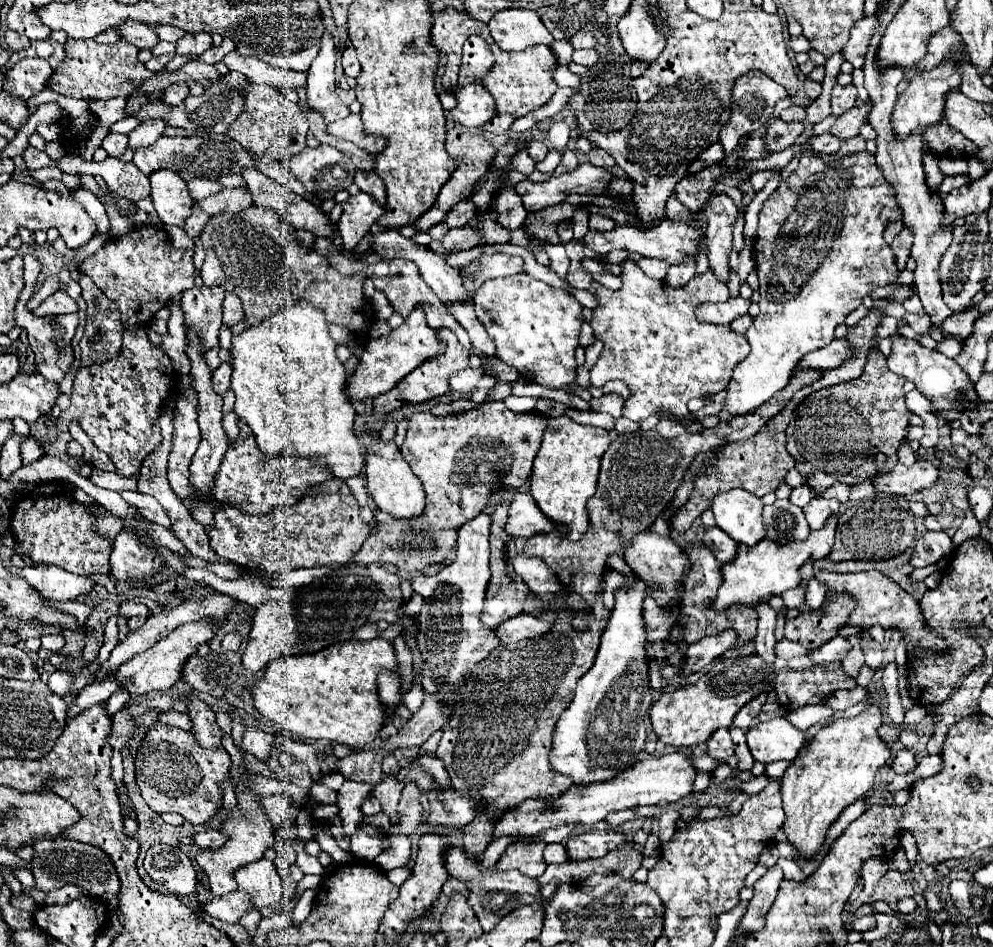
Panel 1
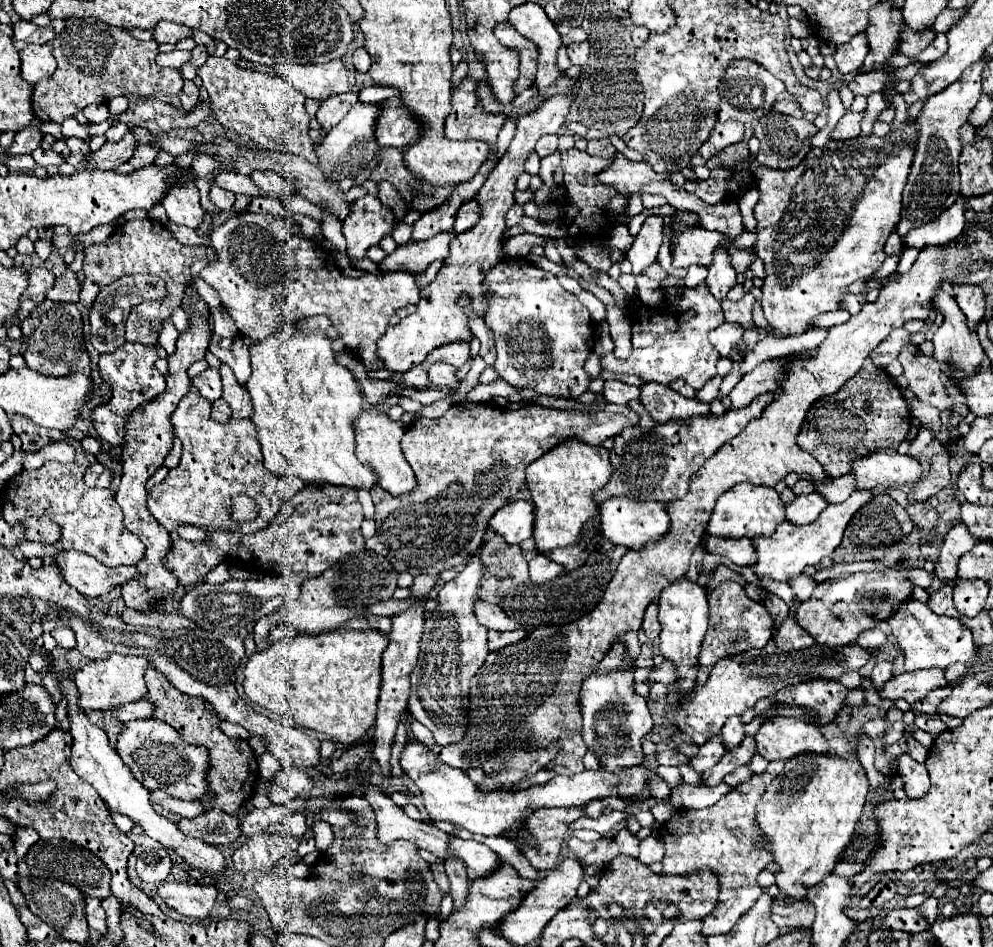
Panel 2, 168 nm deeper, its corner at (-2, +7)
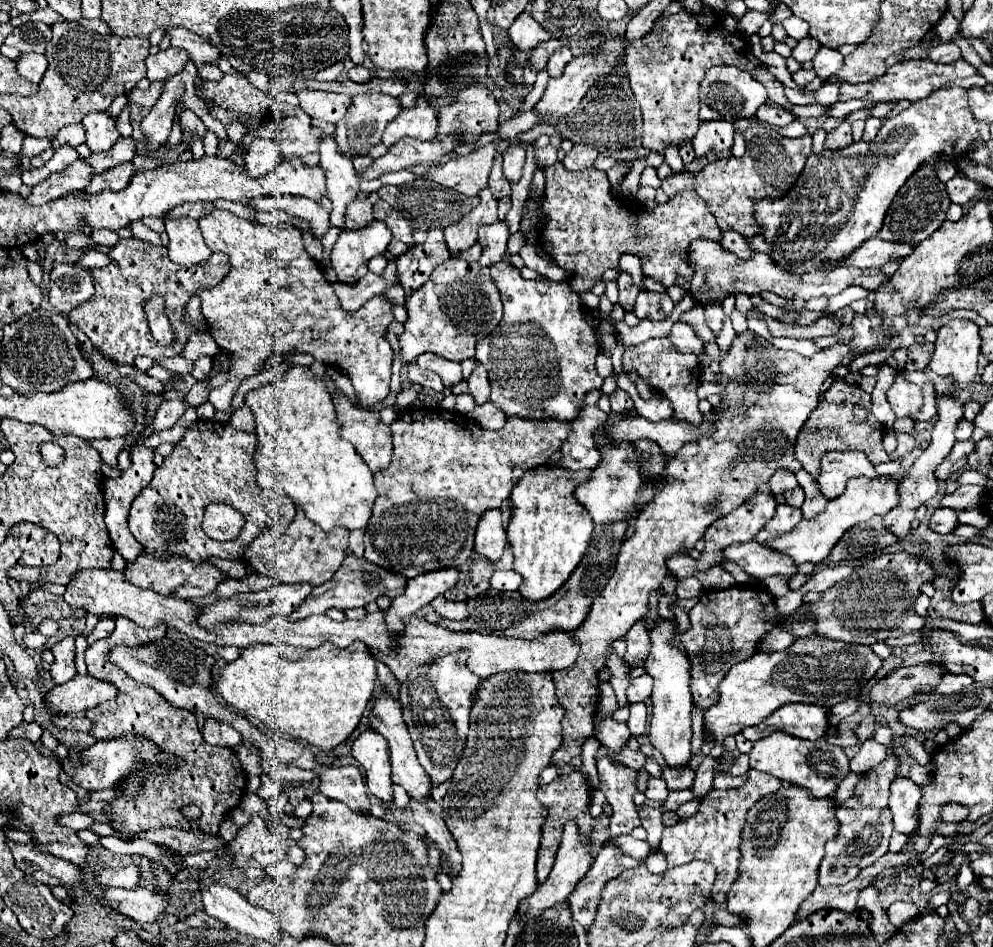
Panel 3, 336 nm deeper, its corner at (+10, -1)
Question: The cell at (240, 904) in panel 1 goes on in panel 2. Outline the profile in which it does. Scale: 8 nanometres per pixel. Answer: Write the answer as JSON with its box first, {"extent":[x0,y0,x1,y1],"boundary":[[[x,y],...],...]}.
{"extent":[156,882,216,918],"boundary":[[[164,882],[156,894],[178,914],[190,918],[208,918],[216,904],[216,888],[188,882]]]}

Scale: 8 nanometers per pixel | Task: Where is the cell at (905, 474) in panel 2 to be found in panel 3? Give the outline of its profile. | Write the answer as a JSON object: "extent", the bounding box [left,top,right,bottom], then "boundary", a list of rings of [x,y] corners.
{"extent":[816,452,878,500],"boundary":[[[826,452],[822,458],[822,472],[816,480],[824,496],[836,500],[836,496],[842,496],[848,478],[858,476],[878,476],[864,452]]]}

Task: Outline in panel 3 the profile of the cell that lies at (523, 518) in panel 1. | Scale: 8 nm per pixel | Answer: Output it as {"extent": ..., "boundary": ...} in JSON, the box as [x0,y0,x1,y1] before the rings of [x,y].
{"extent":[476,510,508,562],"boundary":[[[488,510],[480,518],[480,524],[476,528],[476,552],[486,556],[488,560],[496,562],[500,560],[504,548],[508,546],[508,536],[506,528],[502,524],[502,514],[500,510]]]}

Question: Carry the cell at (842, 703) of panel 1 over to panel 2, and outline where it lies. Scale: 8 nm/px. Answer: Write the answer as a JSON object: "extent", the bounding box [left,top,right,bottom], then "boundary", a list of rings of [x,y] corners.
{"extent":[882,668,948,704],"boundary":[[[942,668],[904,672],[900,676],[894,676],[890,682],[886,682],[882,690],[882,698],[890,698],[890,700],[904,698],[908,704],[914,704],[922,700],[930,690],[944,686],[948,686],[948,680]]]}

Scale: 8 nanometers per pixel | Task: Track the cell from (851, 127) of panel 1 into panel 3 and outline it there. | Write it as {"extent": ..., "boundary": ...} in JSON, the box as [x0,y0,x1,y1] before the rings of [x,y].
{"extent":[824,120,852,150],"boundary":[[[844,120],[838,128],[828,132],[824,146],[830,150],[838,150],[838,148],[844,148],[848,144],[852,144],[852,130],[850,130],[850,124]]]}

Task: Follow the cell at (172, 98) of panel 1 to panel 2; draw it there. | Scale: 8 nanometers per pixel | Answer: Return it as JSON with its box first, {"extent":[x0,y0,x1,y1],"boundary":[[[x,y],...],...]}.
{"extent":[178,82,198,110],"boundary":[[[184,82],[184,88],[178,94],[178,98],[180,98],[184,110],[192,110],[196,106],[196,102],[198,102],[198,88],[196,88],[196,84],[194,82]]]}

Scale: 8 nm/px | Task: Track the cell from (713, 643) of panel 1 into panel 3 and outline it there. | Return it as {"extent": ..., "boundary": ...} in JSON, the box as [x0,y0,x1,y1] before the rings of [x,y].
{"extent":[626,674,652,704],"boundary":[[[642,674],[638,678],[632,678],[626,694],[628,694],[628,702],[630,704],[646,702],[650,698],[650,694],[652,694],[652,676]]]}

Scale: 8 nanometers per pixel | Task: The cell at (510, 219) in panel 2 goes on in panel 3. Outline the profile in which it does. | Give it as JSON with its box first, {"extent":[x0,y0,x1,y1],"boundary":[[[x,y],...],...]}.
{"extent":[478,222,510,264],"boundary":[[[494,222],[490,226],[480,226],[478,242],[482,244],[482,258],[480,264],[496,264],[506,252],[506,240],[510,232],[506,222]]]}

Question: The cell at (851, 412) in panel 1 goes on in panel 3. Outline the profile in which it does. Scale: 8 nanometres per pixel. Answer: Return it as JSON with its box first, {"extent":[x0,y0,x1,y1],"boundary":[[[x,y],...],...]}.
{"extent":[796,378,890,476],"boundary":[[[836,378],[832,382],[832,386],[828,388],[828,392],[824,392],[822,402],[816,406],[816,410],[810,414],[810,418],[806,420],[806,424],[802,426],[798,440],[796,440],[796,460],[802,464],[802,468],[812,474],[818,476],[820,470],[820,460],[826,452],[830,450],[862,450],[872,464],[880,464],[880,462],[888,462],[890,456],[886,454],[886,450],[882,448],[882,436],[884,436],[884,426],[880,424],[880,432],[878,432],[878,424],[858,424],[856,420],[850,420],[850,410],[852,406],[862,404],[864,408],[870,410],[870,396],[862,392],[862,388],[858,384],[846,384],[844,378]]]}

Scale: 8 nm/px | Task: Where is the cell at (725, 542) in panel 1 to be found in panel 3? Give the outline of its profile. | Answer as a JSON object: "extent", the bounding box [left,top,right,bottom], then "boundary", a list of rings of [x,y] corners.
{"extent":[722,542,796,580],"boundary":[[[758,542],[728,546],[722,552],[722,560],[736,562],[748,576],[758,580],[764,580],[766,576],[774,576],[774,574],[792,576],[796,572],[792,560],[784,560],[784,556],[776,556],[768,552],[768,548],[764,548]]]}

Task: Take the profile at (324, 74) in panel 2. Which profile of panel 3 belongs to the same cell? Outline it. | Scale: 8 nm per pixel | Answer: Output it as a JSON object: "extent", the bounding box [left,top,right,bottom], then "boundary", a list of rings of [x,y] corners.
{"extent":[296,88,352,124],"boundary":[[[310,88],[296,92],[296,98],[300,100],[300,108],[308,116],[324,120],[324,122],[332,122],[332,124],[336,124],[340,120],[340,116],[344,116],[344,112],[352,100],[346,94],[334,94],[334,92],[310,90]]]}

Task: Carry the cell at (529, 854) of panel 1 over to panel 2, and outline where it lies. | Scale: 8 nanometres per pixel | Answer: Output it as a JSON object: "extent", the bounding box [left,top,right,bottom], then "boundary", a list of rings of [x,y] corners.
{"extent":[524,808,586,870],"boundary":[[[538,808],[528,816],[526,832],[536,838],[538,846],[524,850],[524,856],[536,870],[556,868],[568,828],[582,816],[586,816],[584,808]]]}

